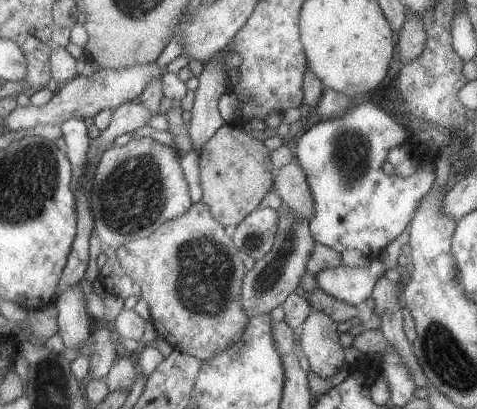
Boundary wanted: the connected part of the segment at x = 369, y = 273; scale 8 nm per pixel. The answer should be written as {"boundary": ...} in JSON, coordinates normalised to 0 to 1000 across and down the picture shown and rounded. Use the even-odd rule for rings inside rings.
{"boundary":[[[792,628],[776,631],[776,645],[769,653],[732,653],[715,648],[700,655],[681,655],[662,672],[662,692],[679,719],[692,721],[698,731],[717,736],[734,748],[761,751],[763,736],[778,724],[790,680],[807,667],[805,650]]]}

